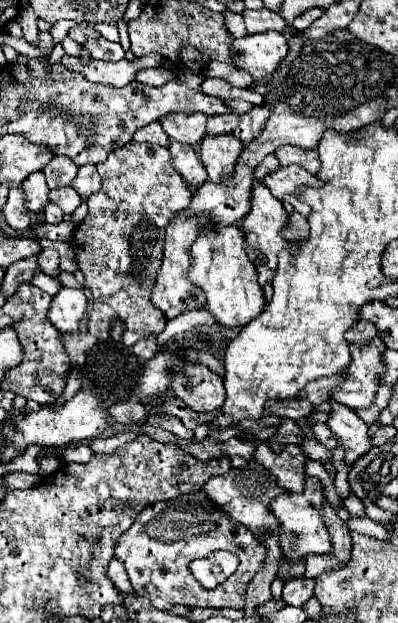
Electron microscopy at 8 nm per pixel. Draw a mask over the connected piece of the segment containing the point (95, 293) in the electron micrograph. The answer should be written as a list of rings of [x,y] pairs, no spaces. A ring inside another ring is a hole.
[[[128,142],[126,146],[108,154],[106,162],[100,162],[98,174],[102,188],[88,198],[88,218],[78,224],[72,236],[72,250],[78,260],[80,272],[86,276],[86,284],[92,290],[92,312],[88,318],[88,332],[98,340],[110,340],[114,322],[124,324],[122,346],[130,348],[138,340],[152,334],[160,334],[166,326],[166,316],[150,302],[152,288],[162,264],[164,232],[166,226],[190,204],[190,190],[182,182],[182,176],[170,166],[170,152],[164,146],[150,146],[140,142]]]

